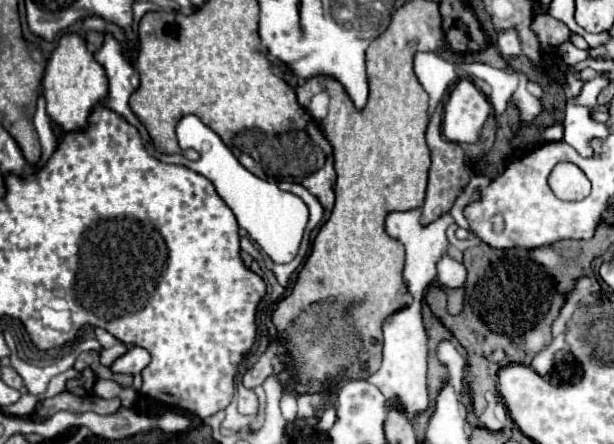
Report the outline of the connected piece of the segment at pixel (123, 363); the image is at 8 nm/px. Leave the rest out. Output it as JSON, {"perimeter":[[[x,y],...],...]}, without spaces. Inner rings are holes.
{"perimeter":[[[133,346],[125,356],[117,358],[111,366],[113,372],[119,372],[119,374],[139,374],[147,364],[149,364],[151,356],[145,348],[139,348],[139,346]]]}

